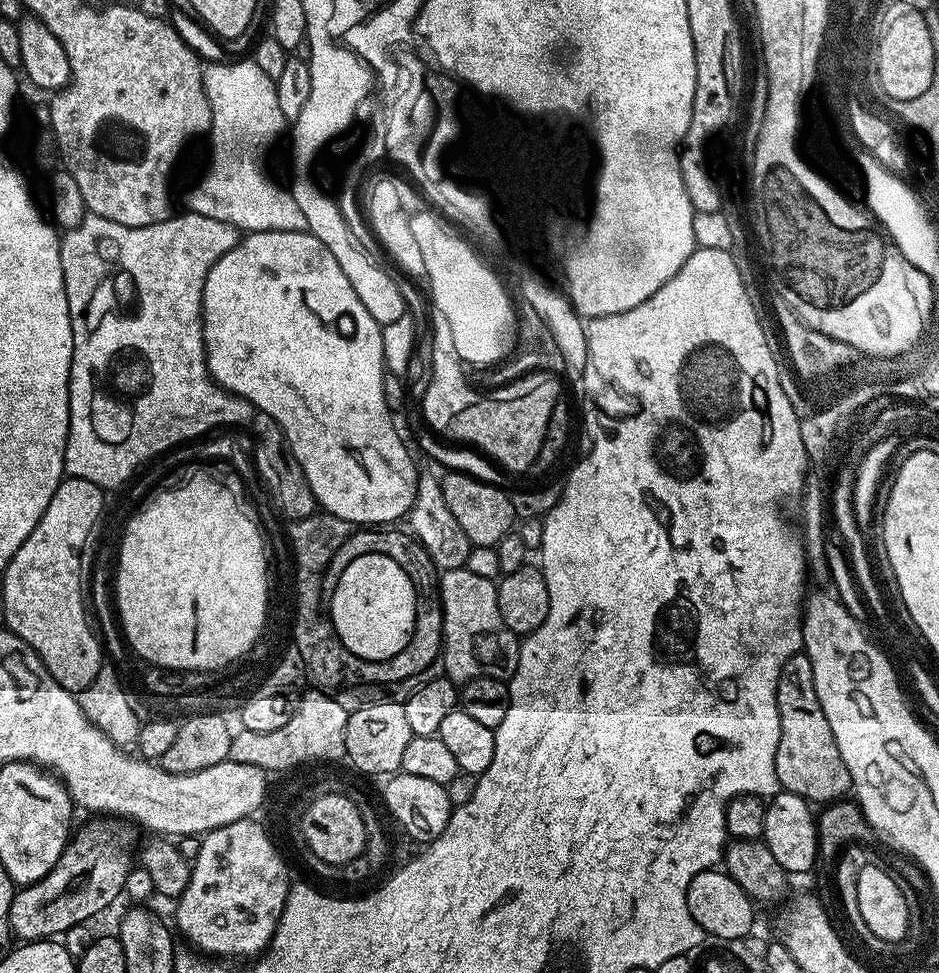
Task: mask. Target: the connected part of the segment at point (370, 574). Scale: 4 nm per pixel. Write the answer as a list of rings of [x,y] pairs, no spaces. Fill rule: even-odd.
[[[377,552],[362,554],[362,558],[354,558],[354,562],[342,570],[338,586],[330,593],[330,619],[336,637],[364,660],[393,658],[412,638],[416,597],[406,570],[402,570],[394,558]]]

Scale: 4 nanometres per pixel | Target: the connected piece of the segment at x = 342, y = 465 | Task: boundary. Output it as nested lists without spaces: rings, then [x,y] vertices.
[[[249,232],[240,243],[222,256],[210,270],[204,287],[204,353],[208,363],[208,372],[212,379],[236,396],[252,403],[256,412],[264,412],[274,422],[278,422],[288,447],[292,449],[294,458],[302,466],[306,474],[306,482],[310,482],[310,490],[314,494],[317,505],[323,511],[334,514],[348,521],[353,526],[388,526],[391,520],[403,521],[412,509],[416,497],[416,478],[418,467],[412,461],[408,448],[402,437],[396,433],[392,425],[393,413],[389,411],[383,398],[383,378],[386,373],[384,355],[382,354],[381,321],[375,320],[370,310],[366,310],[363,296],[354,294],[354,286],[350,286],[350,278],[342,274],[342,266],[338,266],[338,258],[318,242],[311,232]]]

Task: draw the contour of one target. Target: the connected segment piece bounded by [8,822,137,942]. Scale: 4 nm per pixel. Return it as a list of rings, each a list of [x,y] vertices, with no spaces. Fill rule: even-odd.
[[[112,822],[104,823],[108,824],[88,824],[78,832],[76,830],[52,870],[37,883],[27,884],[13,895],[8,923],[11,933],[15,937],[17,935],[19,941],[31,942],[62,936],[62,933],[104,911],[118,896],[123,895],[125,882],[134,866],[136,836],[129,825],[114,826],[112,824],[115,823]]]

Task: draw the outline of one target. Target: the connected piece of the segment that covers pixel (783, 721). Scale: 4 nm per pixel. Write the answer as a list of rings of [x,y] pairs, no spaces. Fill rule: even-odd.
[[[806,654],[791,656],[782,666],[776,687],[780,737],[776,751],[776,773],[781,789],[798,794],[816,806],[827,806],[849,795],[852,788],[850,770],[838,754],[838,742],[826,714],[822,714],[822,702],[814,690],[814,670]]]

